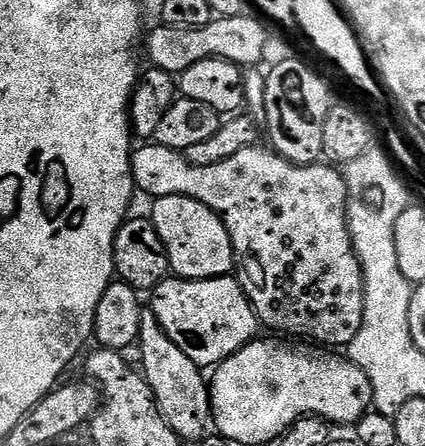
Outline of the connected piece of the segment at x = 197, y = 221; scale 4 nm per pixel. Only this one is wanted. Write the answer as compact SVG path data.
M162 196L151 203L150 221L162 236L169 271L177 278L206 280L226 278L236 269L236 253L226 232L226 224L206 204L190 200L190 196Z

